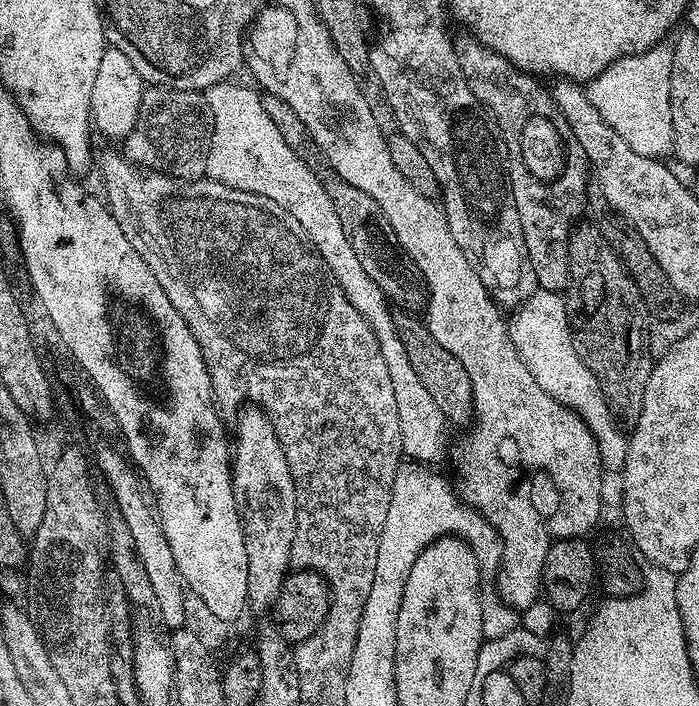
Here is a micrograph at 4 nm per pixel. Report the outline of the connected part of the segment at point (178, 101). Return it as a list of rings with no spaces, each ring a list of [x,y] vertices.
[[[155,86],[145,87],[142,98],[140,99],[140,105],[138,106],[138,118],[134,122],[132,132],[129,134],[128,137],[126,137],[126,145],[127,144],[129,150],[132,151],[132,156],[130,155],[131,163],[139,166],[141,169],[144,170],[147,170],[147,168],[149,168],[149,173],[175,176],[177,181],[180,182],[201,179],[201,177],[203,177],[208,171],[208,149],[212,147],[212,121],[210,119],[210,113],[208,111],[205,97],[201,95],[199,91],[187,92],[186,90],[158,88]]]

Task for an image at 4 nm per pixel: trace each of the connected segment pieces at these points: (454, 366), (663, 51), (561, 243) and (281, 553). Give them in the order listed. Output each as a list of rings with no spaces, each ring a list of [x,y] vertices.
[[[400,310],[395,313],[396,329],[398,336],[402,338],[402,344],[406,346],[406,356],[410,358],[410,366],[414,366],[414,374],[422,378],[422,386],[430,390],[438,410],[442,410],[445,421],[449,425],[464,424],[468,426],[473,423],[476,403],[472,393],[470,374],[466,374],[466,366],[450,354],[450,350],[442,350],[438,342],[434,342],[434,334],[430,334],[427,323],[423,319],[415,320],[415,315]]]
[[[661,42],[638,54],[618,58],[602,74],[587,81],[586,91],[594,109],[638,154],[664,158],[673,151],[670,118],[672,50]]]
[[[471,34],[456,36],[458,66],[478,102],[492,117],[508,151],[508,181],[512,183],[514,202],[518,206],[518,218],[522,222],[522,238],[530,258],[530,266],[536,275],[536,283],[543,291],[563,293],[568,287],[568,238],[574,225],[581,219],[584,195],[590,184],[590,167],[586,154],[570,130],[562,111],[552,100],[551,91],[539,84],[535,75],[529,74],[490,50]]]
[[[255,402],[249,403],[241,411],[241,416],[236,420],[236,432],[234,428],[232,489],[246,546],[248,602],[251,611],[264,612],[275,605],[284,580],[293,567],[292,547],[300,504],[296,501],[296,483],[290,462],[286,462],[286,450],[282,450],[282,442],[278,442],[274,422]]]

